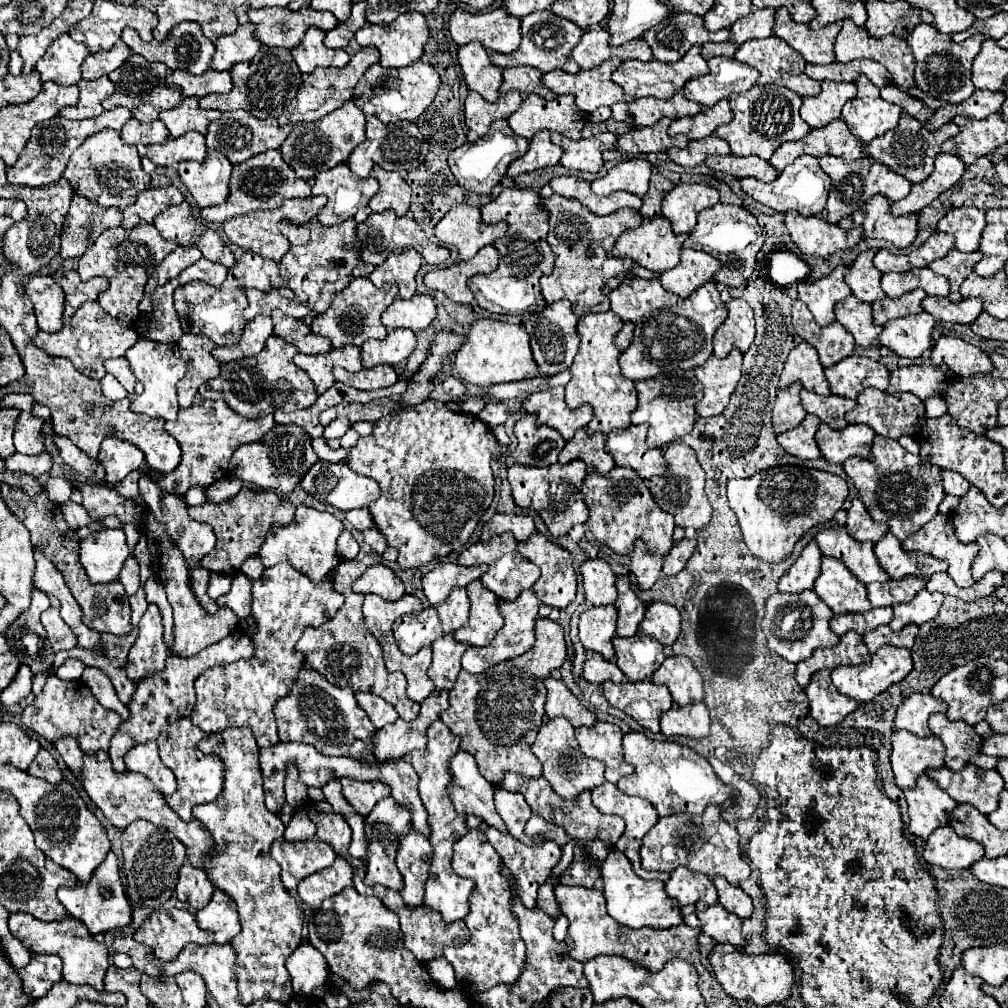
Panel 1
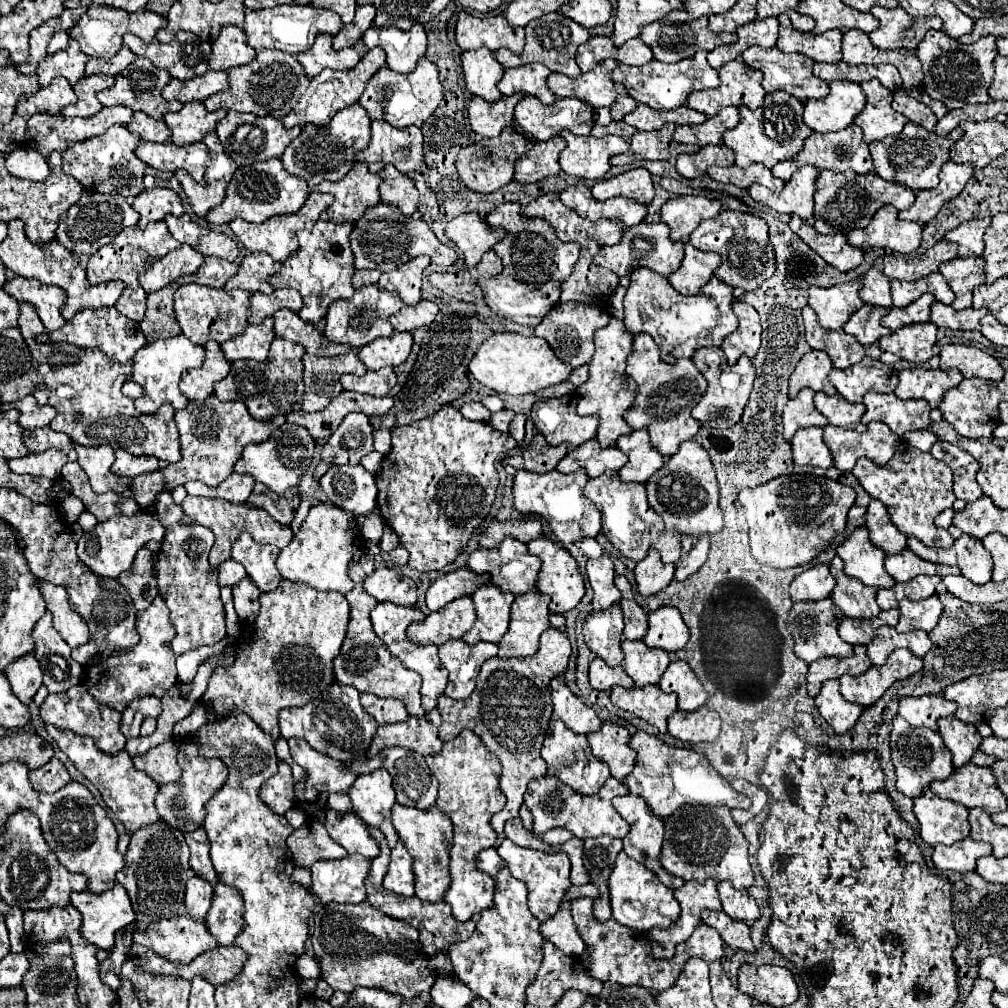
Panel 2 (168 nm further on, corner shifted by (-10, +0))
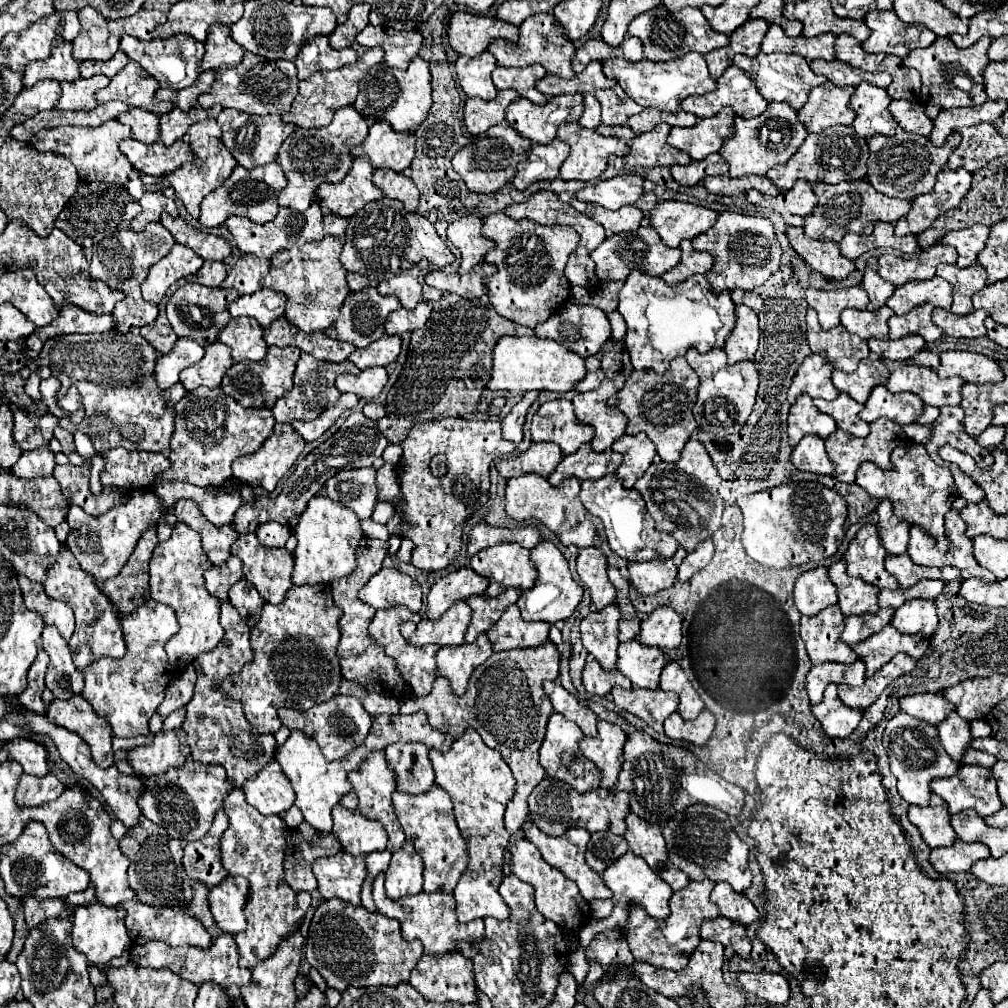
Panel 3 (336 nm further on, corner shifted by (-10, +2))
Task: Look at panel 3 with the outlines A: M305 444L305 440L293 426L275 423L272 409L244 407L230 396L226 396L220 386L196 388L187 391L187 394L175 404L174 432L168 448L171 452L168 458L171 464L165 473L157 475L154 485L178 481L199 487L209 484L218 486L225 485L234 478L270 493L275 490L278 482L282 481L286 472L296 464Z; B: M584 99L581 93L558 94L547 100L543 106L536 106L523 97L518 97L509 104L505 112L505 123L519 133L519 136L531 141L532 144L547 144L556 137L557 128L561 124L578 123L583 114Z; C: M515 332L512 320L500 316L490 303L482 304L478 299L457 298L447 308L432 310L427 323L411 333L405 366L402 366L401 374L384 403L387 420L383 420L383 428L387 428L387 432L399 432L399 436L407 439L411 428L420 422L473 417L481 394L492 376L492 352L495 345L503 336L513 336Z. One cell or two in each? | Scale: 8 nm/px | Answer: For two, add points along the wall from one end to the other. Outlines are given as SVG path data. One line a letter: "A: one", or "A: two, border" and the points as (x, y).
A: two, border (276, 423), (259, 449), (253, 453), (240, 455), (231, 464), (233, 477)
B: one
C: one

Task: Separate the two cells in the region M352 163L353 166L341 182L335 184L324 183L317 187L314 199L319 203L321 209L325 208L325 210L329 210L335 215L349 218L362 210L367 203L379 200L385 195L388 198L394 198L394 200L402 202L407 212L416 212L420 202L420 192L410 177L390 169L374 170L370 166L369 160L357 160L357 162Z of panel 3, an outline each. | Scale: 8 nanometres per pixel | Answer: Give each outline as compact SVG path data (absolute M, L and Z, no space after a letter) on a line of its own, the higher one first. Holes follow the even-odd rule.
M357 160L348 174L335 184L324 183L317 187L314 199L321 209L344 218L354 216L367 203L383 197L383 191L373 183L374 168L369 160Z
M378 169L374 170L372 180L385 196L402 202L407 212L416 212L420 202L420 192L410 177L395 170Z

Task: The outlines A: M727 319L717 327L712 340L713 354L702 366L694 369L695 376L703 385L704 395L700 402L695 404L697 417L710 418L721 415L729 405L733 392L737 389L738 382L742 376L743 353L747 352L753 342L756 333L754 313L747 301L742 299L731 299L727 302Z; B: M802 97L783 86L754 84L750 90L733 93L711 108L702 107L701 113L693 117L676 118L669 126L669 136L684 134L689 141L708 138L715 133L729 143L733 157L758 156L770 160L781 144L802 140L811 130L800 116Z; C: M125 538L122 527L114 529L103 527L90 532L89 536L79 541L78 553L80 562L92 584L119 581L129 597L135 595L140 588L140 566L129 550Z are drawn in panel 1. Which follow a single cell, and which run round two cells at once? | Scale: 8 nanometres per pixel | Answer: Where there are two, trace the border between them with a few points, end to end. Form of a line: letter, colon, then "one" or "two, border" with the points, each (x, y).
A: two, border (712, 354), (722, 358), (733, 348), (737, 348), (742, 354)
B: two, border (728, 99), (732, 118), (726, 123), (721, 124), (714, 132)
C: two, border (131, 555), (124, 561), (117, 574), (118, 580)

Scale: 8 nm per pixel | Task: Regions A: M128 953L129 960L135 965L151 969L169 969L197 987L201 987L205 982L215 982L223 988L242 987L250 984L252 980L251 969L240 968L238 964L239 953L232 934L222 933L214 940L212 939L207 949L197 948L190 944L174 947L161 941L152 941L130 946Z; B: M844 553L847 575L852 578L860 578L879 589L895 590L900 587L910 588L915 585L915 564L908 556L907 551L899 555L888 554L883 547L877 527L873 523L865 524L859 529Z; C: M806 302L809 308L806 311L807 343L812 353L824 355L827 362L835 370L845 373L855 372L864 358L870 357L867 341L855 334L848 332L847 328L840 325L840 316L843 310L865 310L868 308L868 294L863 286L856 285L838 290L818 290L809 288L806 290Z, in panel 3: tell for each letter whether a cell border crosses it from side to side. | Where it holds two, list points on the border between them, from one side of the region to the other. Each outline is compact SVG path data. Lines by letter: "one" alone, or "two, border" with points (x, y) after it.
A: one
B: two, border (888, 554), (883, 560), (884, 568), (900, 586)
C: two, border (809, 307), (815, 310), (818, 323), (825, 330), (839, 325)

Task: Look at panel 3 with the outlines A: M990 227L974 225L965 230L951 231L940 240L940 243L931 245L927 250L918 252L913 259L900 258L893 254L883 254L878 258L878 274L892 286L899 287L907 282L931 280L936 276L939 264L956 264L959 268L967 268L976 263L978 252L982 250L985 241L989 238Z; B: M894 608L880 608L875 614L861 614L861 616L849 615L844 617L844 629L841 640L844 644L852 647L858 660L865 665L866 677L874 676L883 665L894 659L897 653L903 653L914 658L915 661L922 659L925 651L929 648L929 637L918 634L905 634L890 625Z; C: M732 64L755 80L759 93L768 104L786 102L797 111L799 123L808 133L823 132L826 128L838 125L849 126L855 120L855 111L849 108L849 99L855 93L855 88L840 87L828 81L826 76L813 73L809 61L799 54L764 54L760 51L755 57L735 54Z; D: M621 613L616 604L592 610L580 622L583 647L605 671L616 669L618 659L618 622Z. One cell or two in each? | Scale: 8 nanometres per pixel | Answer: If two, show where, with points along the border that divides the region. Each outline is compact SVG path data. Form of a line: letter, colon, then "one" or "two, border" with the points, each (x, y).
A: two, border (939, 243), (948, 244), (954, 249), (957, 254), (956, 263)
B: two, border (889, 625), (855, 643), (852, 647)
C: two, border (827, 81), (825, 80), (813, 87), (808, 92), (807, 99), (797, 111)
D: one

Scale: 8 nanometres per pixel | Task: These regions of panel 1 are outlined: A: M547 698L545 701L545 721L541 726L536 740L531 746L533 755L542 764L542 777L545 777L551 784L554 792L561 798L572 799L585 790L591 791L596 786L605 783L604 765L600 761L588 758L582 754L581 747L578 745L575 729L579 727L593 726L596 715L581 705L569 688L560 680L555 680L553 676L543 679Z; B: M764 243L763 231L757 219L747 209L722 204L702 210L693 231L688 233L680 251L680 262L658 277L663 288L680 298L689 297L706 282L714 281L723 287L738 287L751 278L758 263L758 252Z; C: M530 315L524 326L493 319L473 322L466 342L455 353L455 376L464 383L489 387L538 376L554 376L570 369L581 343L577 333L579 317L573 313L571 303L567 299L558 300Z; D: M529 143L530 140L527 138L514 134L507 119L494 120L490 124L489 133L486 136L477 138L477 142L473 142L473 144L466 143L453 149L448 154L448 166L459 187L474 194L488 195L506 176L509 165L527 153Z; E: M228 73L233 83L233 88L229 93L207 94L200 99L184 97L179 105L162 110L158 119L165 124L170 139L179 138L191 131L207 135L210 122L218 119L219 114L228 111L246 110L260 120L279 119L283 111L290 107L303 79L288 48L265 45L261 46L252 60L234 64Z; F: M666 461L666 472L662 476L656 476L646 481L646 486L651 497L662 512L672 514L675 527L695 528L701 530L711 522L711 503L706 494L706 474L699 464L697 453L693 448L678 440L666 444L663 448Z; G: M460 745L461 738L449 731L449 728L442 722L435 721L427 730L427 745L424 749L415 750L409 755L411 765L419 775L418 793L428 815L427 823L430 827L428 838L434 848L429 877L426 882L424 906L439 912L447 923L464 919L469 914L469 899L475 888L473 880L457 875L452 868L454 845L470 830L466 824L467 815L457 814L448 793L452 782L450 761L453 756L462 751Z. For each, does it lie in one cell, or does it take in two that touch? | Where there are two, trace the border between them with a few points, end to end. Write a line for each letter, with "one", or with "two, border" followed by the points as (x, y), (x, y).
A: two, border (545, 720), (563, 716), (574, 729)
B: two, border (682, 248), (687, 247), (705, 251), (720, 262), (719, 269), (712, 276), (713, 280)
C: two, border (524, 326), (524, 330), (528, 335), (532, 357), (536, 362), (540, 375)
D: one
E: two, border (198, 99), (197, 104), (200, 107), (203, 109), (215, 109), (219, 113)
F: one
G: one

